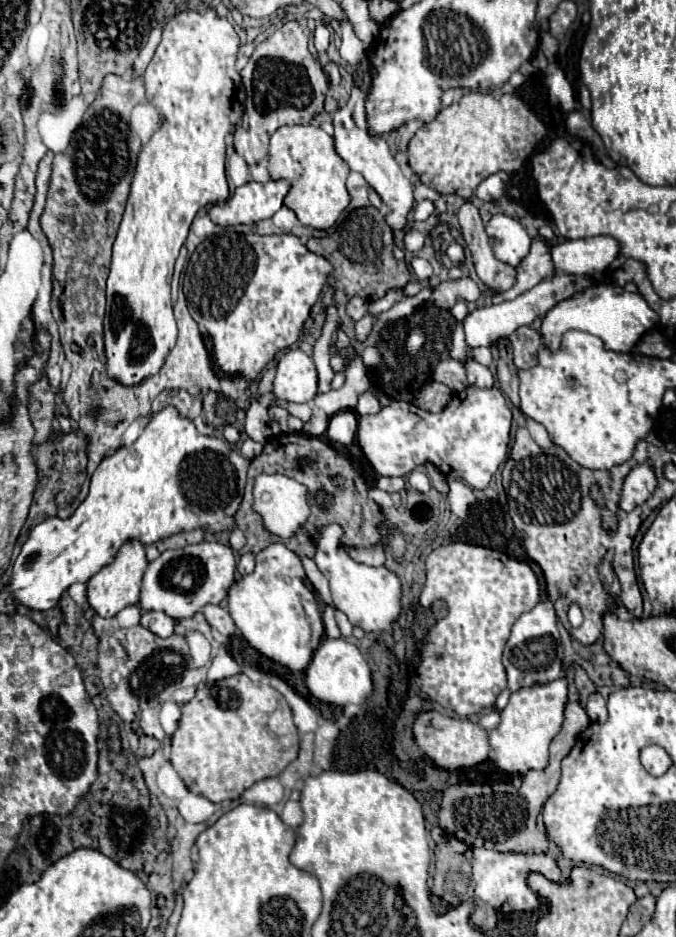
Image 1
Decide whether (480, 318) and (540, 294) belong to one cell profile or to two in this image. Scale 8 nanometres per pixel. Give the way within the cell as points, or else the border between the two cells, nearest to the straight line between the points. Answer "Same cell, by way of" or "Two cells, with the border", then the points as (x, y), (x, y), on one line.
Same cell, by way of (510, 307)

